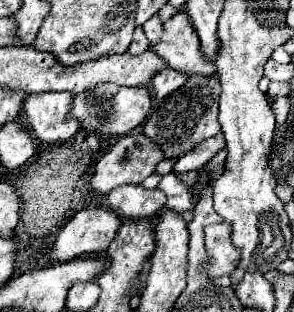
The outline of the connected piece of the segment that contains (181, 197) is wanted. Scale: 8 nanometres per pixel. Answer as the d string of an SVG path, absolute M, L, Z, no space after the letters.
M168 174L160 180L158 190L162 190L166 194L166 208L174 210L174 212L186 212L194 208L194 200L190 196L190 190L186 188L186 184L182 184L182 180L178 180L174 174Z

